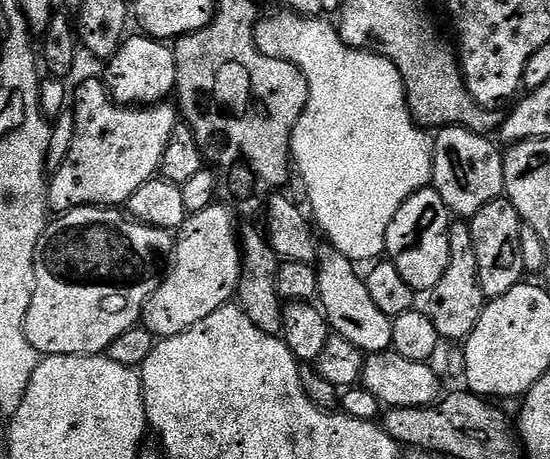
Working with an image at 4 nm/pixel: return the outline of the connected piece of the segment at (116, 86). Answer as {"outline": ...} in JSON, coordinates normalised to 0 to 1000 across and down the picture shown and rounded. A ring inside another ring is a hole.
{"outline":[[[260,74],[235,76],[218,107],[187,142],[185,172],[213,227],[275,231],[296,227],[320,198],[320,115],[300,89]]]}

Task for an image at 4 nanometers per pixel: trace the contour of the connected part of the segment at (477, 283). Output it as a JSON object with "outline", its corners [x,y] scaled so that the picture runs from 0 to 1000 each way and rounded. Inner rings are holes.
{"outline":[[[824,486],[818,501],[818,571],[811,580],[811,597],[796,612],[784,636],[776,638],[775,678],[789,702],[789,719],[796,719],[802,743],[831,741],[842,745],[869,710],[869,693],[876,693],[884,647],[876,632],[876,614],[869,597],[869,553],[862,545],[858,499],[849,486]]]}

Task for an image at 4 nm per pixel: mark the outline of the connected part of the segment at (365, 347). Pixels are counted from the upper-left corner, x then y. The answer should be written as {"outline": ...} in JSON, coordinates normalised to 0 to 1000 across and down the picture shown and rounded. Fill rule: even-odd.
{"outline":[[[589,538],[578,549],[578,662],[596,695],[598,717],[613,732],[636,736],[644,754],[656,758],[664,771],[707,765],[716,736],[715,691],[695,684],[695,675],[680,667],[680,649],[673,649],[664,603],[647,595],[649,577],[631,566],[615,542]]]}

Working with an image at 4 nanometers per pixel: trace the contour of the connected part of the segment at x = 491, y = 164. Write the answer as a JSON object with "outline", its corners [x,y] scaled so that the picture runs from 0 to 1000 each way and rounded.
{"outline":[[[802,279],[791,290],[785,327],[785,397],[784,407],[811,440],[816,462],[829,475],[856,475],[891,440],[916,427],[916,344],[911,325],[893,314],[885,294],[856,288],[853,279]]]}

